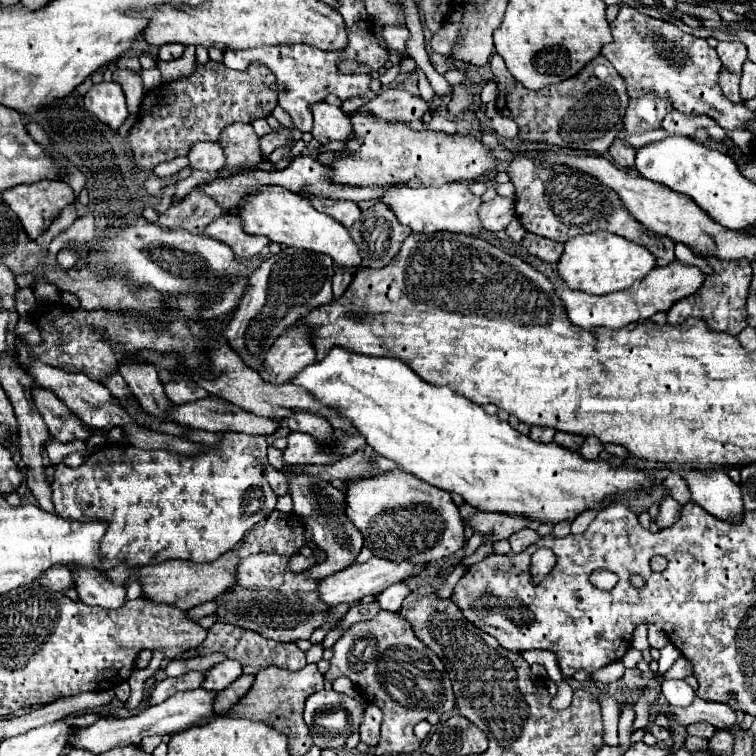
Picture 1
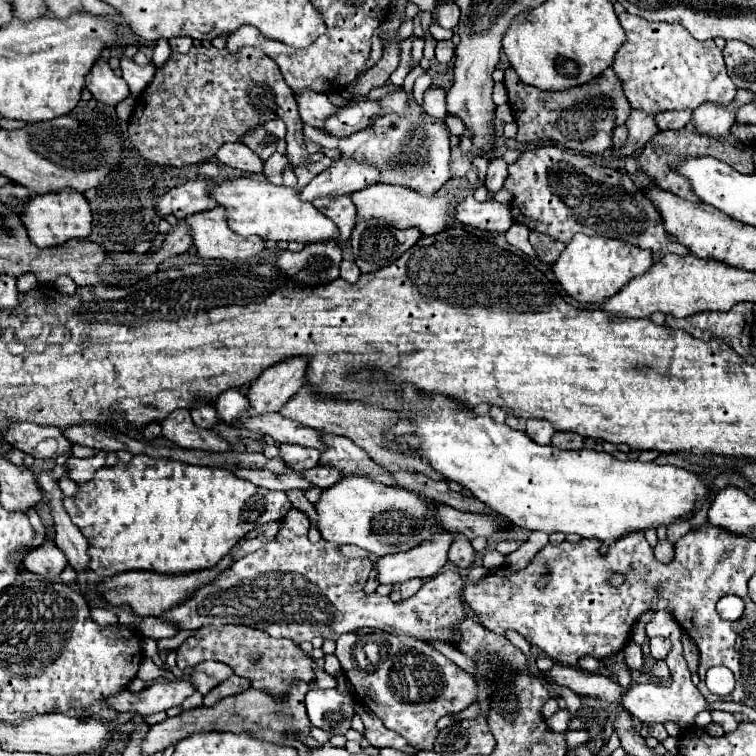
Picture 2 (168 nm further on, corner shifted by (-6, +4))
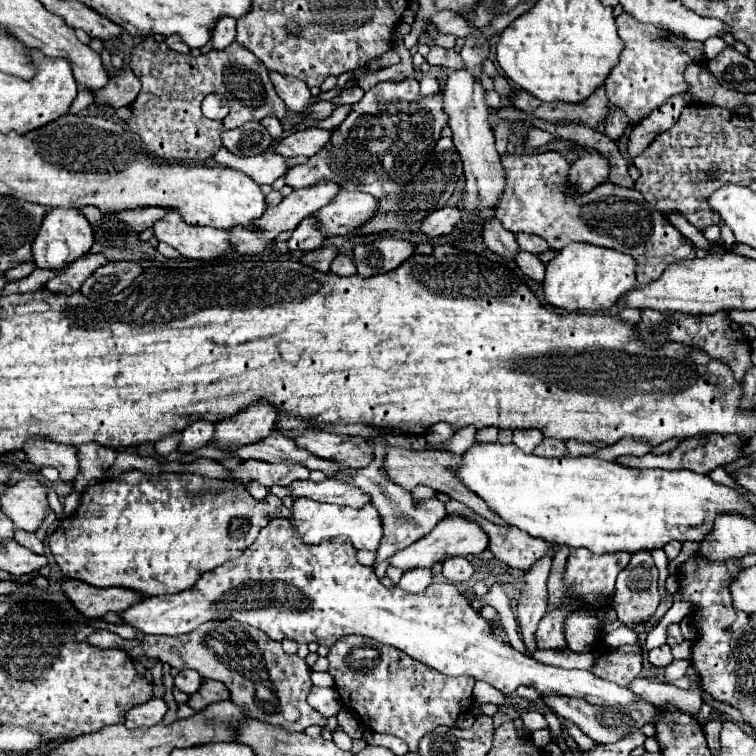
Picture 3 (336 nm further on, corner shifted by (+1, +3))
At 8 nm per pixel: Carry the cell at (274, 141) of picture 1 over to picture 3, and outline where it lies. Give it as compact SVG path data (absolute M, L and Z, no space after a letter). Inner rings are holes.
M249 121L233 131L221 133L223 147L233 155L259 155L271 147L271 135L257 121Z

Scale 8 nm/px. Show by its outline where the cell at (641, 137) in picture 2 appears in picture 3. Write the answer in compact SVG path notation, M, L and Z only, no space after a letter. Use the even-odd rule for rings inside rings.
M603 155L599 157L579 157L569 171L569 185L577 185L581 193L595 189L597 185L605 183L609 177L609 163Z

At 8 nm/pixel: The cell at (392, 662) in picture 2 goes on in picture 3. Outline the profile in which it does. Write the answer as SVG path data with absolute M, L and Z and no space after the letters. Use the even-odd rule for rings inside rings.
M343 637L331 647L327 659L329 675L335 681L343 707L357 713L369 731L403 739L409 751L417 751L417 743L423 735L439 725L453 727L457 717L469 713L473 707L473 677L443 675L399 649L391 649L367 637Z

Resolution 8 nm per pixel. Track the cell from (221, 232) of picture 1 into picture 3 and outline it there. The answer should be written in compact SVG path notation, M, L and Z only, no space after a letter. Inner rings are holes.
M169 211L161 221L153 223L153 235L175 247L187 259L215 259L229 251L229 231L187 225L175 211Z

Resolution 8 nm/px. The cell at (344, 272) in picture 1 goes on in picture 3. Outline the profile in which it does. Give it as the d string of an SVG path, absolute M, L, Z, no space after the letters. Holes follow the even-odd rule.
M337 255L331 263L331 271L337 273L337 275L355 275L355 265L353 265L351 257Z

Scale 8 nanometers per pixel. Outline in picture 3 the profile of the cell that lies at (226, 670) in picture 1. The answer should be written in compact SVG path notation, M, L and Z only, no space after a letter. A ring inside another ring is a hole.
M189 669L189 671L181 671L181 673L175 677L175 687L181 689L183 693L191 695L191 693L195 693L195 691L199 689L201 681L203 681L203 677L201 677L199 673L195 673L193 669Z

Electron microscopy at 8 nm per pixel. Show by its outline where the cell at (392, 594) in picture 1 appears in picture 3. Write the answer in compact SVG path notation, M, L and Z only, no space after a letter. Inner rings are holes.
M411 569L403 573L399 587L409 593L417 593L423 591L429 583L431 583L431 569Z

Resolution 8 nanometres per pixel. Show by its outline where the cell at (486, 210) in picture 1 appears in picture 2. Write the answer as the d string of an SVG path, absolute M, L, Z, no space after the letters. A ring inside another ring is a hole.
M472 194L456 206L456 220L490 232L506 232L514 224L508 204L500 204L496 200L478 202Z

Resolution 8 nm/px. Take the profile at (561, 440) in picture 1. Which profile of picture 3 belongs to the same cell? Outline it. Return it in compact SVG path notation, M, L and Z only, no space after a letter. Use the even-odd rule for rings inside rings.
M547 437L533 451L533 455L539 455L539 457L565 457L565 453L567 453L567 449L565 449L563 441L547 439Z

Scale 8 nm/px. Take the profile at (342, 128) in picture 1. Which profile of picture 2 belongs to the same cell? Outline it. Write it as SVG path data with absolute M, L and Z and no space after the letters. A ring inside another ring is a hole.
M302 90L298 92L300 96L296 96L296 102L298 102L298 110L300 110L300 116L306 124L310 126L316 126L316 128L322 128L326 118L332 116L338 106L334 106L326 94L316 94L312 90Z

